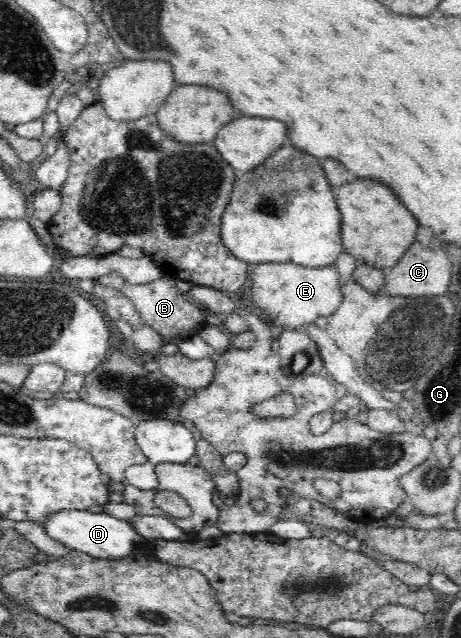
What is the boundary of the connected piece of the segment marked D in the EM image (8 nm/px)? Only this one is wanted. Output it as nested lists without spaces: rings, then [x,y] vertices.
[[[86,510],[56,512],[43,523],[49,536],[61,544],[88,556],[102,560],[120,560],[130,556],[136,548],[144,547],[148,540],[132,525],[132,521],[115,518],[109,514],[92,513]]]

